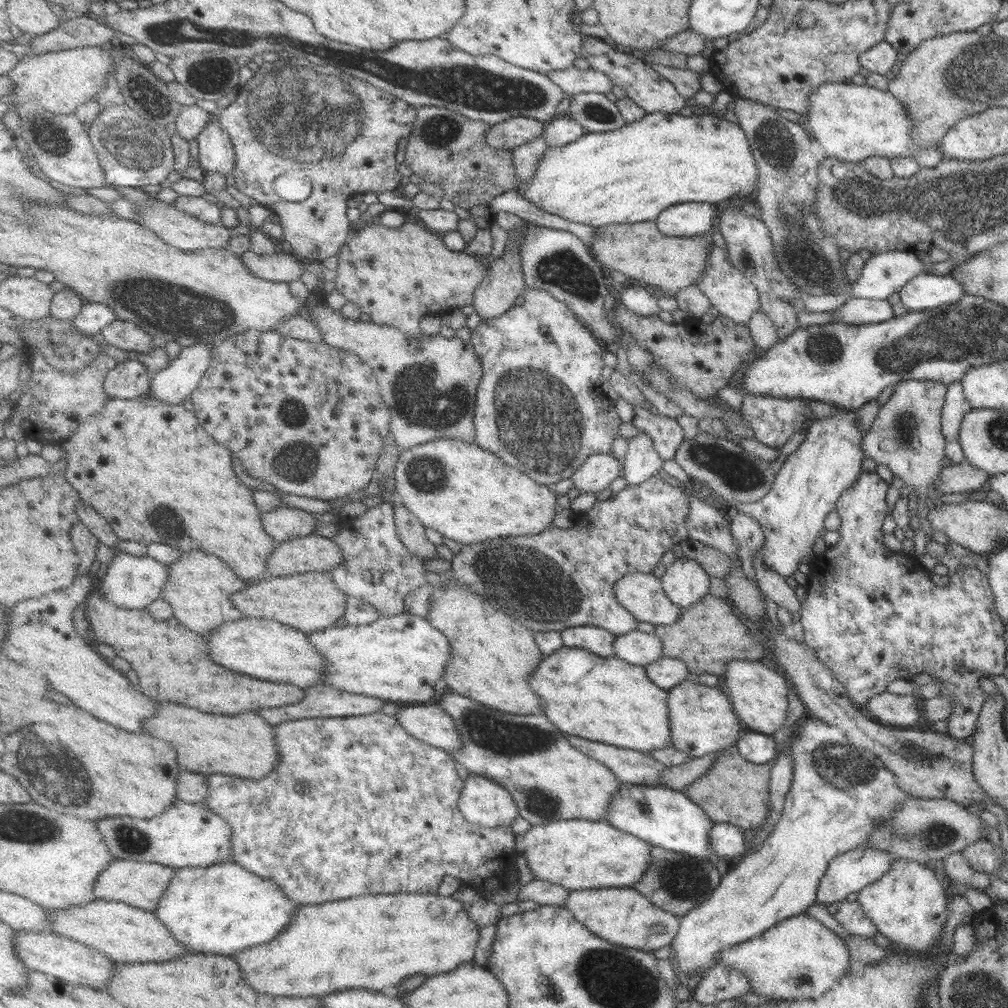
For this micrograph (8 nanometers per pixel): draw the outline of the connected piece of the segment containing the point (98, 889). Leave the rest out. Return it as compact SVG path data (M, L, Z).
M114 858L107 865L103 873L101 871L98 872L97 881L93 881L91 893L96 897L95 899L125 902L131 906L139 907L141 910L149 911L154 911L159 906L162 894L165 889L169 888L171 879L176 873L176 869L172 866L152 862L137 862Z

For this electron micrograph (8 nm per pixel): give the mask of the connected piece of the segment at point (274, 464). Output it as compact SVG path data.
M251 330L227 337L221 344L213 345L213 362L209 370L203 375L199 386L192 394L195 403L195 411L203 428L219 444L229 447L229 450L240 460L246 472L251 477L257 477L262 481L275 486L279 491L292 496L306 496L321 500L335 500L343 496L353 497L358 491L371 484L378 470L378 460L381 458L384 442L390 434L392 414L390 406L382 395L382 387L374 370L353 351L331 346L327 343L314 343L298 338L285 337L278 331Z

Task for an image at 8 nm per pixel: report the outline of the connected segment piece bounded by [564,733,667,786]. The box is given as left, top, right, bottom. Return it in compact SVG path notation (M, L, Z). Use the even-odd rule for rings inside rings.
M567 733L564 735L583 754L597 762L602 762L619 782L629 785L660 785L658 778L667 766L657 762L650 753L593 742L591 739Z

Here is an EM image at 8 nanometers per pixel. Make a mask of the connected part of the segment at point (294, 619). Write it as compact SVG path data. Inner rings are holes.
M313 571L257 580L249 588L233 594L230 600L245 617L271 619L305 633L314 633L335 626L339 618L344 618L347 597L349 595L337 587L327 572Z

